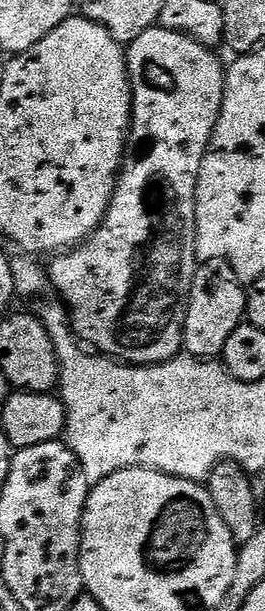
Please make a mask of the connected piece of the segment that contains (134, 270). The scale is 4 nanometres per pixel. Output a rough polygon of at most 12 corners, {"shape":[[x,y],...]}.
{"shape":[[187,33],[129,42],[129,149],[48,265],[79,341],[183,352],[196,183],[226,86]]}

